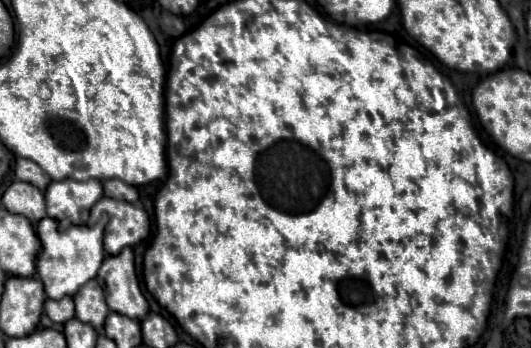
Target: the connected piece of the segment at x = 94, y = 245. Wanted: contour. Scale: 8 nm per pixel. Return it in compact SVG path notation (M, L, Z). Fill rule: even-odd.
M48 217L36 225L36 233L42 241L42 253L38 255L36 271L38 271L38 279L44 283L46 295L50 299L74 297L86 281L96 277L96 273L106 257L106 253L102 249L102 229L104 229L104 223L100 221L94 227L82 225L82 227L70 227L70 229L64 229L62 233L58 233L58 225L54 225L54 221L50 221Z

